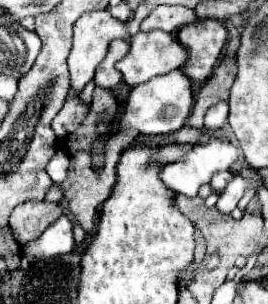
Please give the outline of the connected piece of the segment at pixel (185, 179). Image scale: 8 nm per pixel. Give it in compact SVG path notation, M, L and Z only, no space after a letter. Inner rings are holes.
M212 138L208 144L190 150L186 158L166 164L162 168L162 182L178 194L194 198L202 184L208 184L216 172L230 170L238 160L240 152L228 138Z

